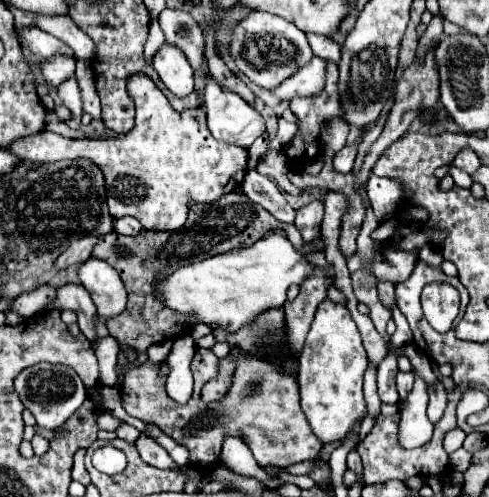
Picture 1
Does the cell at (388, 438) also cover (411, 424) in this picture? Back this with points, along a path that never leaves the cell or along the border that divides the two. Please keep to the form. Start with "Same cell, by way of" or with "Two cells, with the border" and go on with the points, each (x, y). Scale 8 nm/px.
Two cells, with the border (399, 412), (401, 413), (398, 433), (399, 442), (406, 449), (418, 448), (430, 441), (433, 435), (433, 425)

